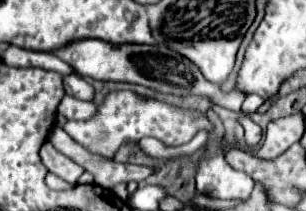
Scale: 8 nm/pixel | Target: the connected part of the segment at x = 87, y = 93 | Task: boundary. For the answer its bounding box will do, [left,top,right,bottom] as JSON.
[63,74,93,100]

